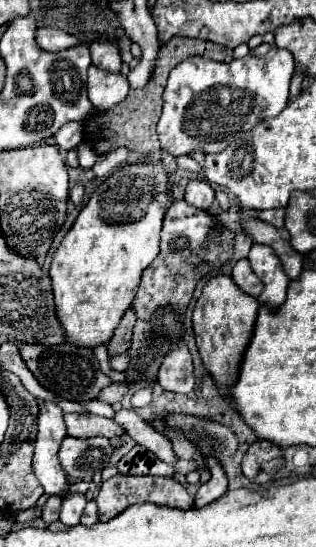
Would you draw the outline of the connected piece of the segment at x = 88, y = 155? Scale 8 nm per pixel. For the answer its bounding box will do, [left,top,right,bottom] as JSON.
[77,144,97,170]

